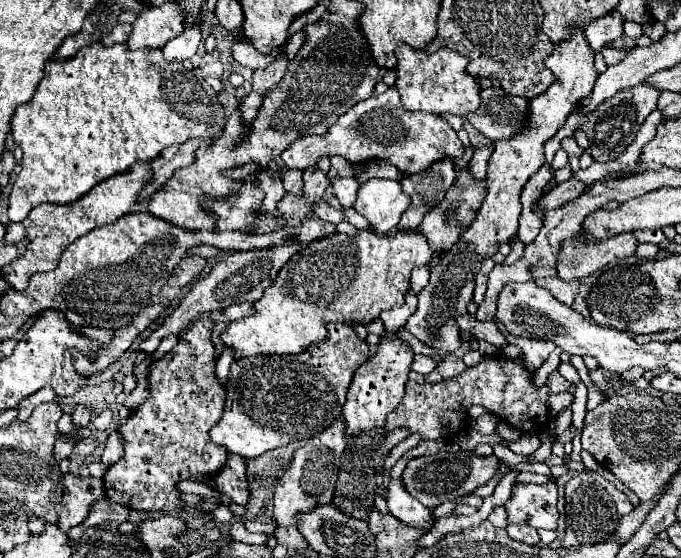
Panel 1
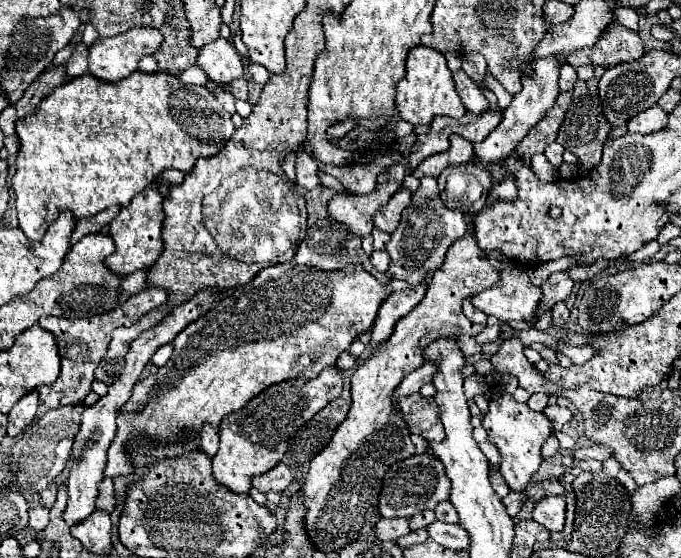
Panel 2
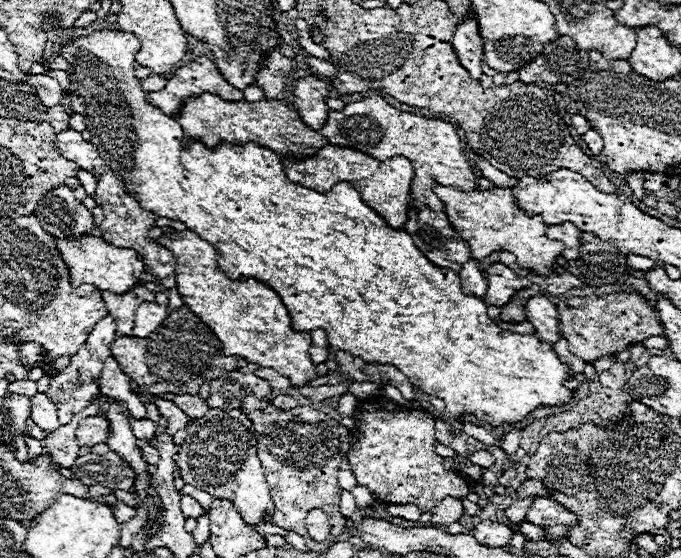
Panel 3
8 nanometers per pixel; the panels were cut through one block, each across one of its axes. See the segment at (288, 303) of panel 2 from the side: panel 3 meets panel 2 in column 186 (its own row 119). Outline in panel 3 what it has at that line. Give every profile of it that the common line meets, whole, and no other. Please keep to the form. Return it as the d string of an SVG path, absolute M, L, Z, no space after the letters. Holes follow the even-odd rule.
M372 96L364 100L356 100L346 104L342 110L330 110L326 124L318 130L326 140L334 146L354 148L380 162L386 162L394 156L404 156L414 166L414 178L410 194L414 200L432 208L434 212L442 212L442 200L432 192L432 182L440 182L442 186L452 186L456 190L476 190L478 174L470 166L470 160L462 152L462 142L452 124L444 120L432 120L424 116L416 116L410 112L402 112L390 106L382 96Z

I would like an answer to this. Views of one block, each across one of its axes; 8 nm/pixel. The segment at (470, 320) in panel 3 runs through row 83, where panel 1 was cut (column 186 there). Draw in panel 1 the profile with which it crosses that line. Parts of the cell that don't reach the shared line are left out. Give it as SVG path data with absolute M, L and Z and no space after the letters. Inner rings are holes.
M94 42L78 50L74 58L52 58L44 66L44 78L32 100L18 106L12 116L12 138L24 156L20 162L22 172L14 178L10 192L8 218L22 222L42 202L74 202L102 180L128 170L134 162L154 160L166 146L182 144L188 138L220 136L224 126L226 116L214 88L204 78L180 66L180 62L168 62L162 48L130 50L126 44L104 46L102 42Z

